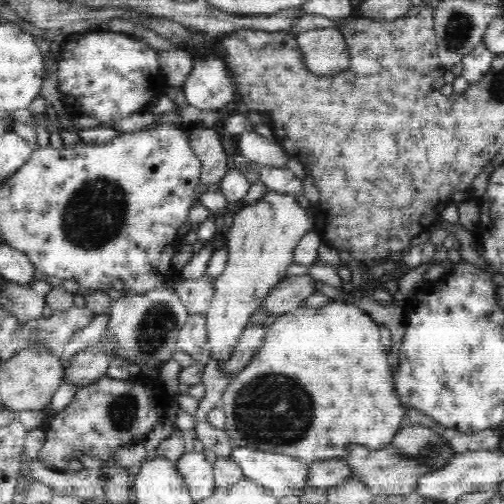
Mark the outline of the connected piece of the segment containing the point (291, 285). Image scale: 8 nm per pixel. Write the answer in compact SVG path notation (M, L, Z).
M307 274L286 277L269 291L262 307L272 316L284 316L304 306L304 300L314 294L314 286L316 279Z

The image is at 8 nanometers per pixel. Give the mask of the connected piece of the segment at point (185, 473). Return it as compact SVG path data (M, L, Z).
M196 451L184 453L174 463L195 503L200 503L213 495L217 487L213 477L213 465L206 459L204 453Z

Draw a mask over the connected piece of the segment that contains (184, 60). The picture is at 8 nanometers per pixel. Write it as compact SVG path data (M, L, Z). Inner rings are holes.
M173 45L170 50L156 51L156 53L158 53L160 70L168 86L182 89L187 74L190 73L192 66L194 66L191 54L185 48L176 45Z

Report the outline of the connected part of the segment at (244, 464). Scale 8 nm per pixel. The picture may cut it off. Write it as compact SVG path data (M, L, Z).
M234 446L229 454L241 465L244 478L262 485L280 500L286 496L302 496L310 482L310 463L298 457L286 456L276 452L264 452L248 447Z

